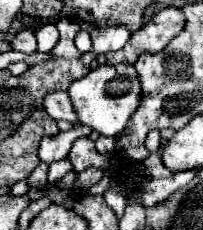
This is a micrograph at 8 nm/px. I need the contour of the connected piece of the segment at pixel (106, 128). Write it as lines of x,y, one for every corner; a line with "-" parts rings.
102,64
90,70
90,74
86,74
84,78
74,80
68,88
68,96
84,126
90,126
92,130
104,136
116,136
126,128
128,118
132,118
132,114
138,110
142,90
140,90
140,78
134,66

